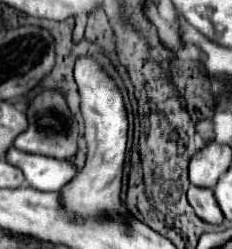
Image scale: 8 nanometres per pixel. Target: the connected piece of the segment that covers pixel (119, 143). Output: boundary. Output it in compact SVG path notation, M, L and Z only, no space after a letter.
M79 56L75 62L75 82L79 86L79 94L81 94L81 116L85 122L85 142L87 142L87 162L85 168L69 182L69 186L61 192L63 198L63 206L67 208L67 212L79 214L79 216L95 216L95 214L115 214L115 212L123 212L129 216L129 212L123 208L121 200L119 200L119 192L121 192L121 172L123 172L123 162L125 162L125 146L127 146L127 110L123 104L123 94L119 90L119 86L115 84L115 80L101 68L101 64L93 58L93 56Z

